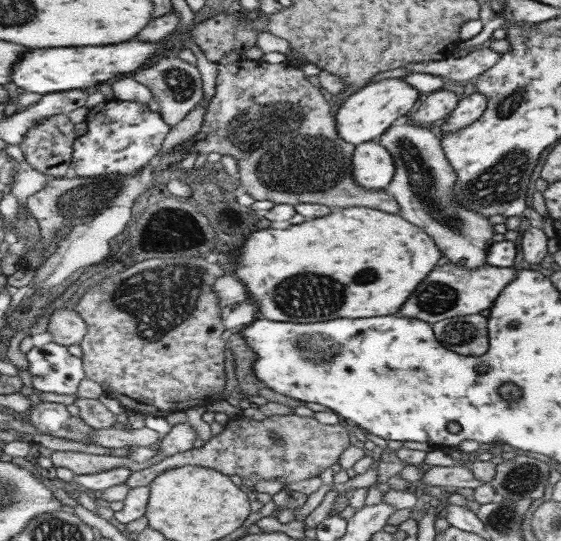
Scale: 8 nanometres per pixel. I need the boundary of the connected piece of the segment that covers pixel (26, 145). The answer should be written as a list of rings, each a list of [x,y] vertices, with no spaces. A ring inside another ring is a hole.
[[[60,113],[42,121],[28,133],[28,136],[19,144],[25,156],[25,166],[35,169],[52,179],[70,173],[75,135],[75,125],[67,114]]]

